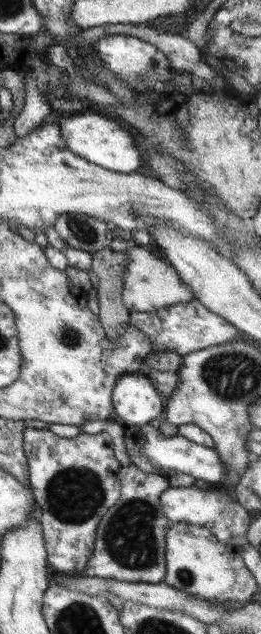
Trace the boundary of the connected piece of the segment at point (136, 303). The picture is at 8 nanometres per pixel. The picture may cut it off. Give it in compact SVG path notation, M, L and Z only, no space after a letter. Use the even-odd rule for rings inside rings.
M136 245L125 252L129 266L123 275L123 303L131 312L155 312L158 309L193 300L193 292L181 280L179 273L158 255L154 247Z

